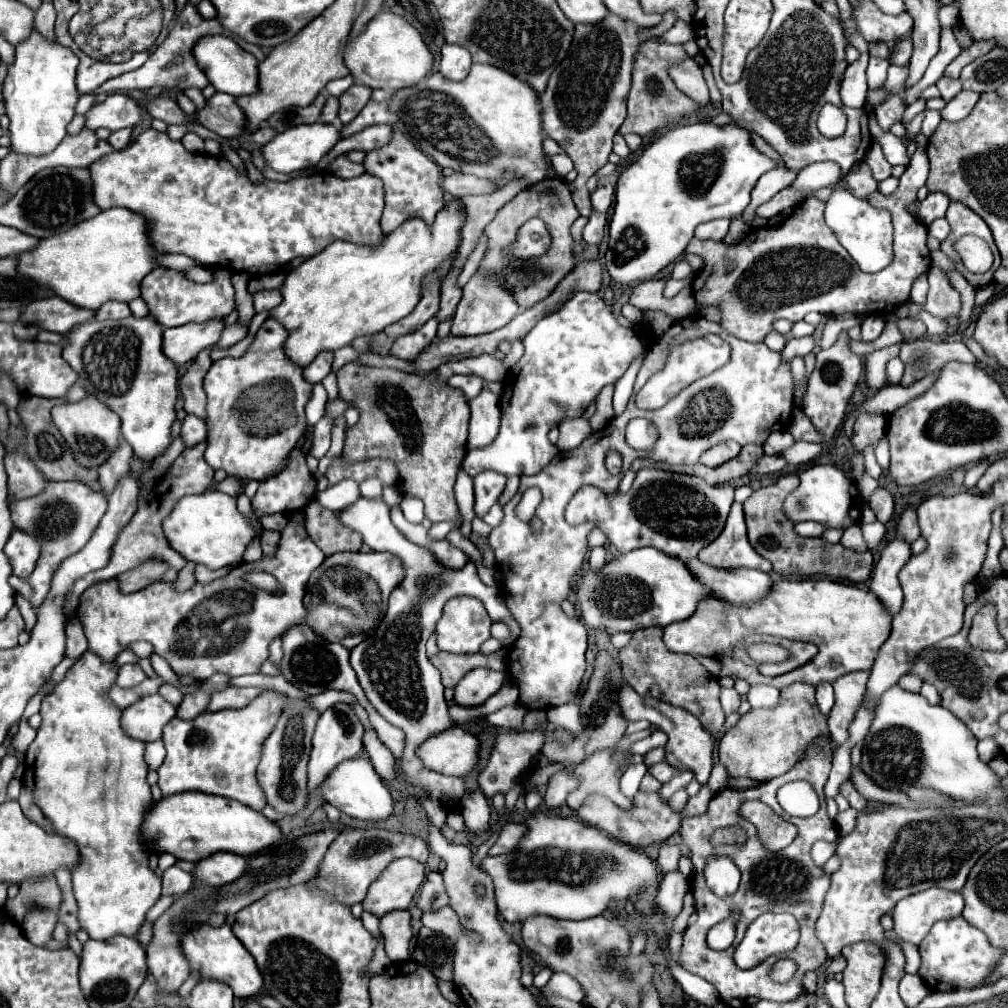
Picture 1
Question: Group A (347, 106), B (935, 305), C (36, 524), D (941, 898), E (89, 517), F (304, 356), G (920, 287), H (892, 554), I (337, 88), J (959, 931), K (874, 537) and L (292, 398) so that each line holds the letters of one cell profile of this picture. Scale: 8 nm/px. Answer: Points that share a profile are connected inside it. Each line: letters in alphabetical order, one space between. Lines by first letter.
A
B
C E
D
F
G
H
I
J
K
L

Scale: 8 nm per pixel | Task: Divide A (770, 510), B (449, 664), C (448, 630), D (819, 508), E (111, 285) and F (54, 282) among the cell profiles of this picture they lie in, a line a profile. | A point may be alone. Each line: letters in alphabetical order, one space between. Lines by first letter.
A
B
C
D
E F

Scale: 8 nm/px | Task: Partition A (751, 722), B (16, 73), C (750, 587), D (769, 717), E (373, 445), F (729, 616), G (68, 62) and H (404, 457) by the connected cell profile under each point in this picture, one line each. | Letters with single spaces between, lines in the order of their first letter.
A D
B G
C
E H
F

